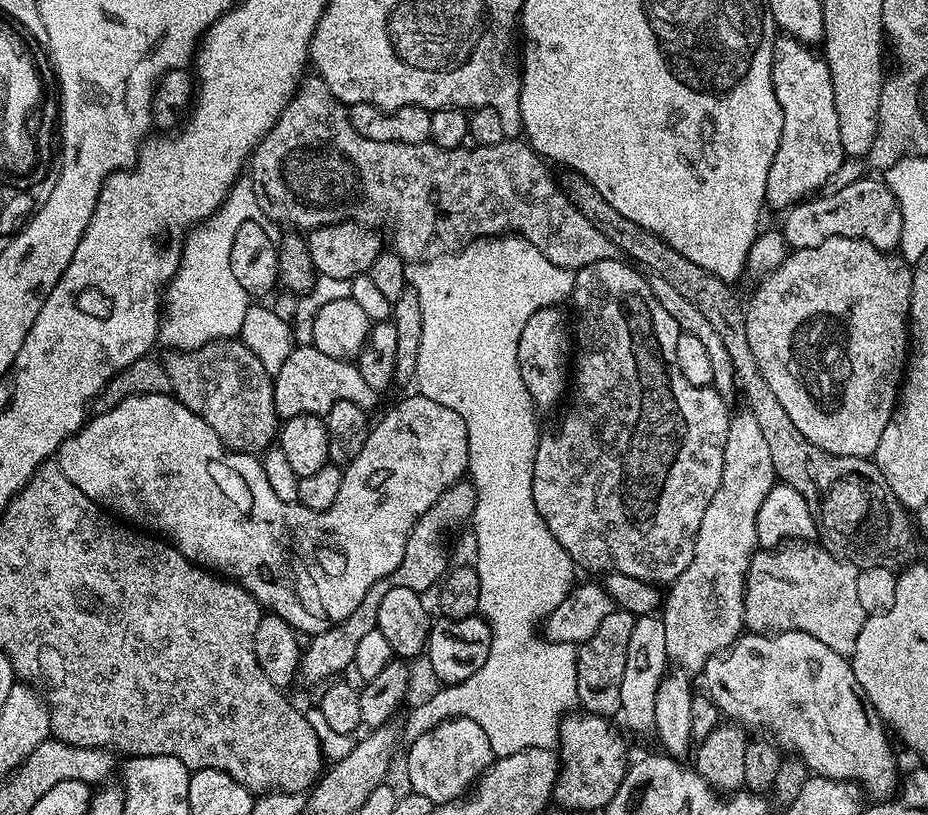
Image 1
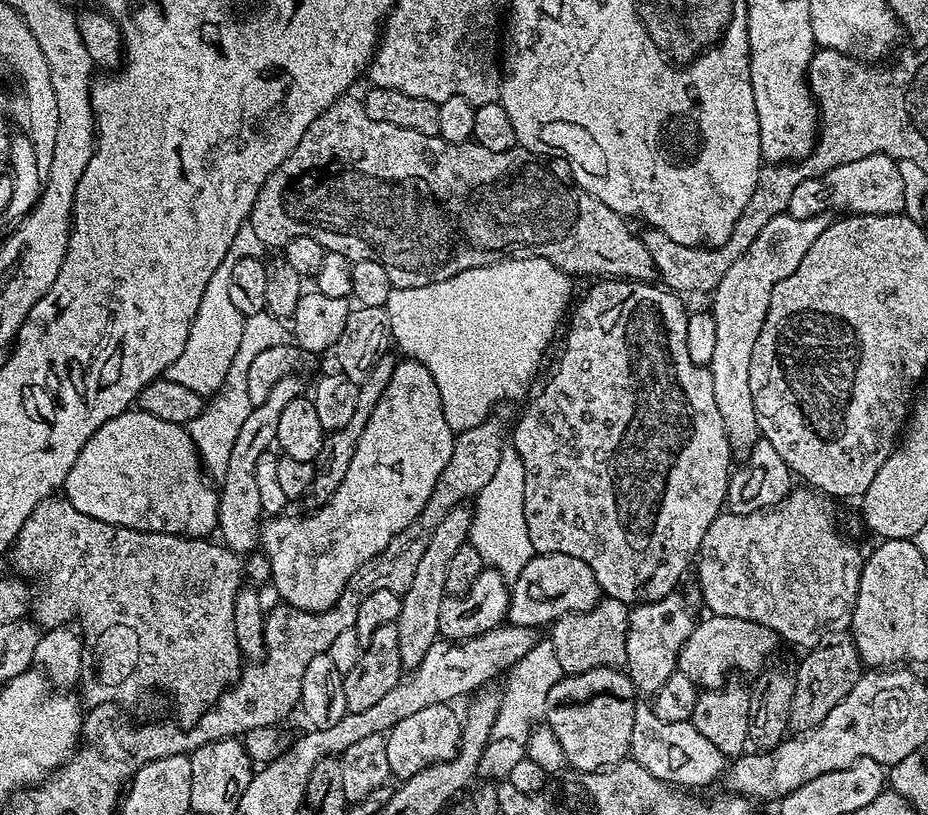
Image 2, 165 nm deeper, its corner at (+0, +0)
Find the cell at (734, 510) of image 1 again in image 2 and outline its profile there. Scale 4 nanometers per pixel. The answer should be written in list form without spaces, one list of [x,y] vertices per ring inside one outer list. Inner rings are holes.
[[[787,214],[778,218],[770,218],[766,222],[762,234],[750,242],[750,250],[726,270],[722,282],[718,282],[716,291],[711,293],[710,311],[714,318],[715,332],[714,358],[711,362],[712,377],[714,378],[714,398],[718,401],[718,414],[722,414],[722,426],[726,426],[726,438],[732,447],[733,453],[747,454],[761,439],[760,427],[758,426],[758,414],[754,410],[754,394],[750,394],[750,358],[754,358],[754,342],[758,342],[758,334],[762,334],[762,322],[766,322],[766,314],[770,306],[770,294],[782,278],[790,278],[794,270],[798,270],[802,258],[806,258],[806,250],[814,246],[818,234],[826,230],[830,220],[827,215],[811,216],[810,218],[794,218]]]

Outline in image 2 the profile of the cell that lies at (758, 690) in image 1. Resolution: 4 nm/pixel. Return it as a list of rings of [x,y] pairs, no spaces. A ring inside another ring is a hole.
[[[709,615],[693,627],[690,638],[678,654],[677,669],[701,689],[723,688],[730,674],[756,674],[765,667],[764,659],[778,645],[776,633],[766,626],[742,618]]]

